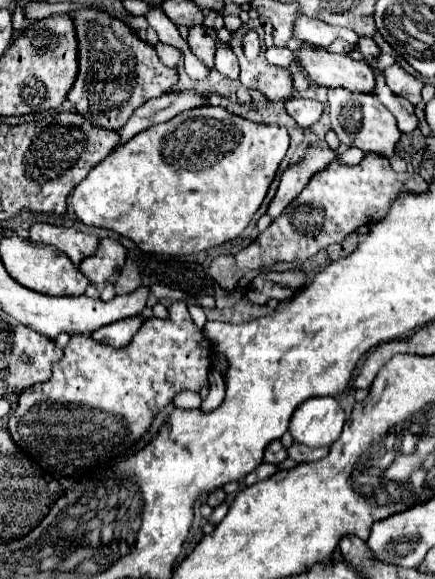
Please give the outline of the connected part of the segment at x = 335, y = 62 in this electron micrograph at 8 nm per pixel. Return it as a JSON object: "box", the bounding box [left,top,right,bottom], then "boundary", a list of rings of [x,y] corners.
{"box":[296,47,376,93],"boundary":[[[304,47],[296,51],[310,79],[324,87],[344,87],[356,93],[368,93],[376,89],[376,75],[364,61],[354,61],[346,55],[328,53],[326,49]]]}

